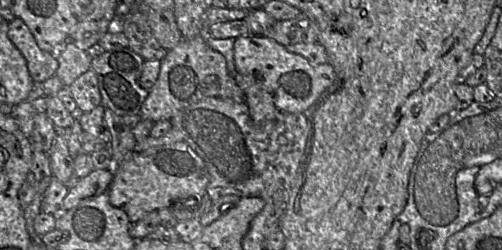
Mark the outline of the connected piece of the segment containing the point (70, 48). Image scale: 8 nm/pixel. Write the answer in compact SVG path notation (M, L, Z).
M71 40L56 54L59 62L56 76L65 87L70 86L80 75L91 69L93 52L82 49Z

